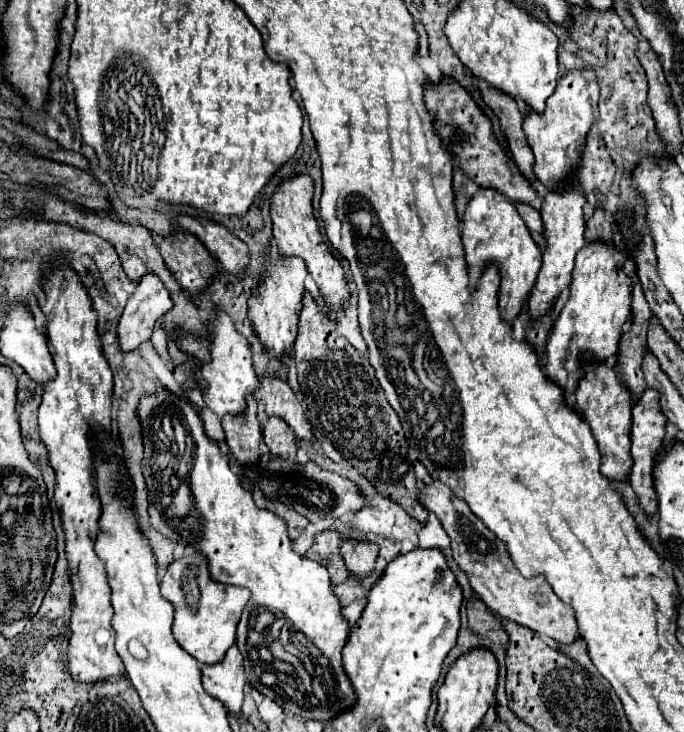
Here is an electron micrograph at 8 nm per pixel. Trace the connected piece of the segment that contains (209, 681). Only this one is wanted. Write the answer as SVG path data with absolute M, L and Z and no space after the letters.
M236 645L230 647L222 663L216 663L214 667L202 667L202 683L204 689L216 699L220 699L230 713L232 711L234 715L242 713L246 677L244 677L242 655Z

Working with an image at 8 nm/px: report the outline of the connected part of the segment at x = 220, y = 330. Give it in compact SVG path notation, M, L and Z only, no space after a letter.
M218 313L216 325L210 325L210 339L212 339L212 361L206 363L198 379L206 381L208 387L202 391L204 403L208 409L212 409L220 419L226 413L232 415L242 415L246 411L246 397L254 395L258 391L258 377L252 367L252 355L250 355L250 345L248 341L234 329L230 317L226 313Z

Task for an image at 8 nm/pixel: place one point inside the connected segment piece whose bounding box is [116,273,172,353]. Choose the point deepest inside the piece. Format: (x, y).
(150, 301)

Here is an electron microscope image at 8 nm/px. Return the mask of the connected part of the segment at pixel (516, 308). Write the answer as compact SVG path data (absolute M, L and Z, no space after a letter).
M482 189L478 191L466 207L464 213L464 225L462 225L462 243L466 251L466 263L468 263L468 275L470 275L470 287L476 291L476 285L484 271L490 265L496 265L500 271L500 295L498 295L498 305L502 319L506 323L514 323L520 311L524 309L524 303L528 301L538 273L542 269L542 253L538 245L532 241L530 231L522 217L518 215L516 207L508 197L504 197L498 191L492 189Z

